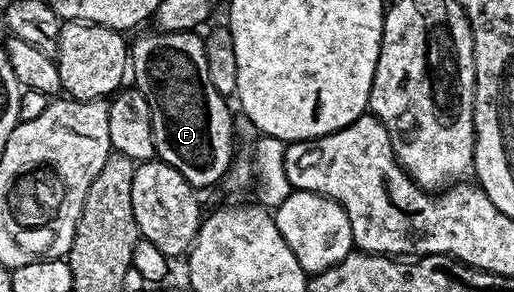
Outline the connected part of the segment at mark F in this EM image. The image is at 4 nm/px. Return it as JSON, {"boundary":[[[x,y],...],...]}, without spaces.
{"boundary":[[[187,30],[186,32],[151,32],[152,34],[144,34],[130,50],[130,74],[136,82],[135,89],[142,92],[142,96],[146,96],[146,100],[150,104],[150,112],[152,113],[152,127],[154,128],[154,144],[156,145],[156,158],[161,162],[170,164],[170,168],[174,168],[178,172],[182,172],[182,176],[191,186],[203,188],[203,186],[212,186],[215,182],[223,183],[228,171],[234,164],[232,158],[232,130],[234,134],[234,122],[232,126],[232,114],[228,111],[229,104],[226,98],[219,94],[218,89],[214,88],[213,81],[210,80],[209,69],[206,64],[206,52],[204,51],[204,38],[199,33]]]}

